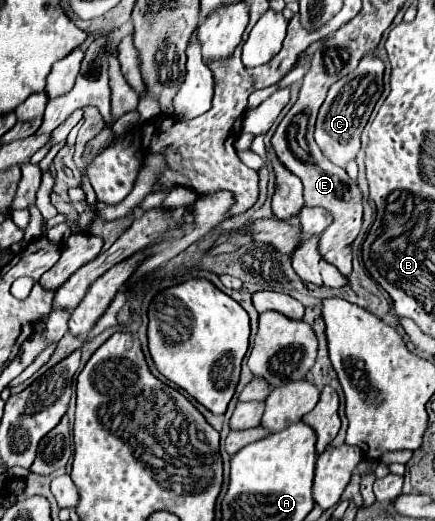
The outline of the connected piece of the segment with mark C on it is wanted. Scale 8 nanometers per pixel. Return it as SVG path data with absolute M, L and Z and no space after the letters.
M366 54L354 72L350 72L342 80L338 80L328 90L328 96L326 96L326 100L318 112L314 136L316 136L318 144L322 146L322 152L334 164L346 166L352 158L356 158L356 154L360 150L362 128L366 126L374 104L382 96L382 76L384 76L384 62L374 54Z

